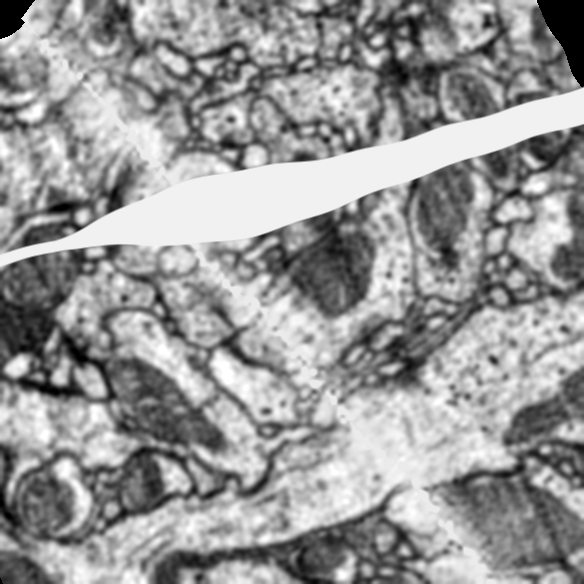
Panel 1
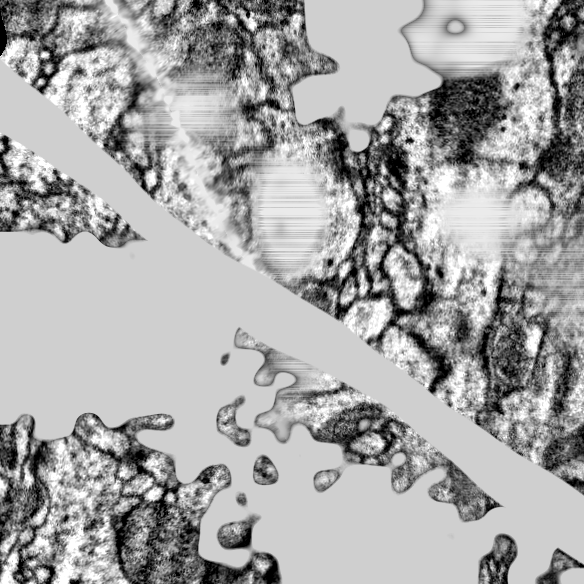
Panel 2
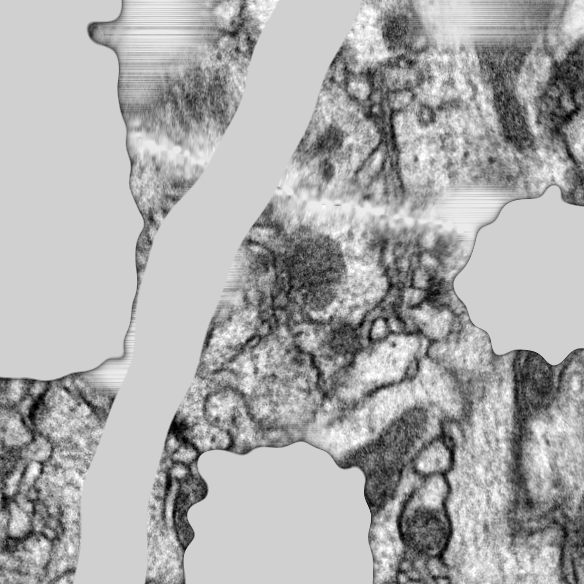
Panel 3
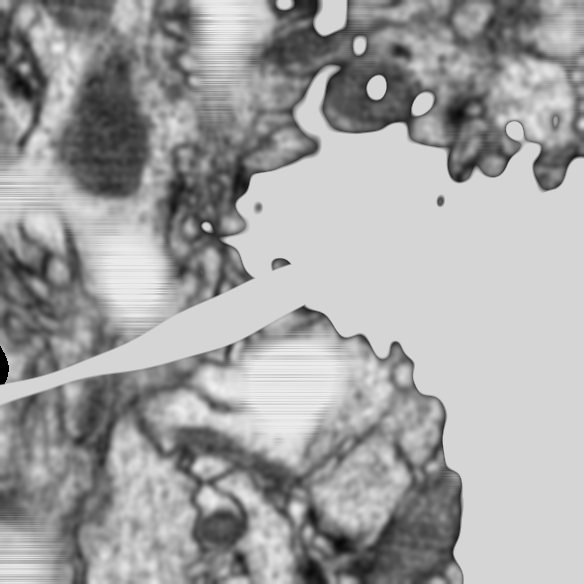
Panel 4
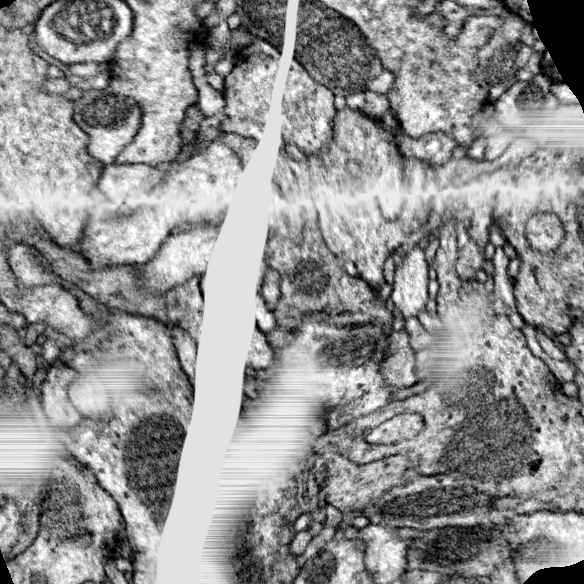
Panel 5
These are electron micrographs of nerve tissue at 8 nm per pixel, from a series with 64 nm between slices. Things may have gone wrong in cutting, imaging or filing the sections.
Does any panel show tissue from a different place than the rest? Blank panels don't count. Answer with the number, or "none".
none

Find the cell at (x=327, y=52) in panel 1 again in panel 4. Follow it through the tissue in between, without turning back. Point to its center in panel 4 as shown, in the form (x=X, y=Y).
(x=470, y=155)

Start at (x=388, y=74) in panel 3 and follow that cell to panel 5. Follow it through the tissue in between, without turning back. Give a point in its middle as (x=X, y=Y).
(x=298, y=542)

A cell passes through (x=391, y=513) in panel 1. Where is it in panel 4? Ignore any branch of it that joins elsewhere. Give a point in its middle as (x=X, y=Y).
(x=42, y=226)

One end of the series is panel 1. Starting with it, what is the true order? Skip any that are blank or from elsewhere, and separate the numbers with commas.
1, 3, 2, 4, 5

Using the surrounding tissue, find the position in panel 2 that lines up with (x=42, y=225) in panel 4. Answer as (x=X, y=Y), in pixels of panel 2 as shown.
(x=530, y=201)

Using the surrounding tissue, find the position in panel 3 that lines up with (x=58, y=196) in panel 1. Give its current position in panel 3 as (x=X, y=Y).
(x=159, y=487)

